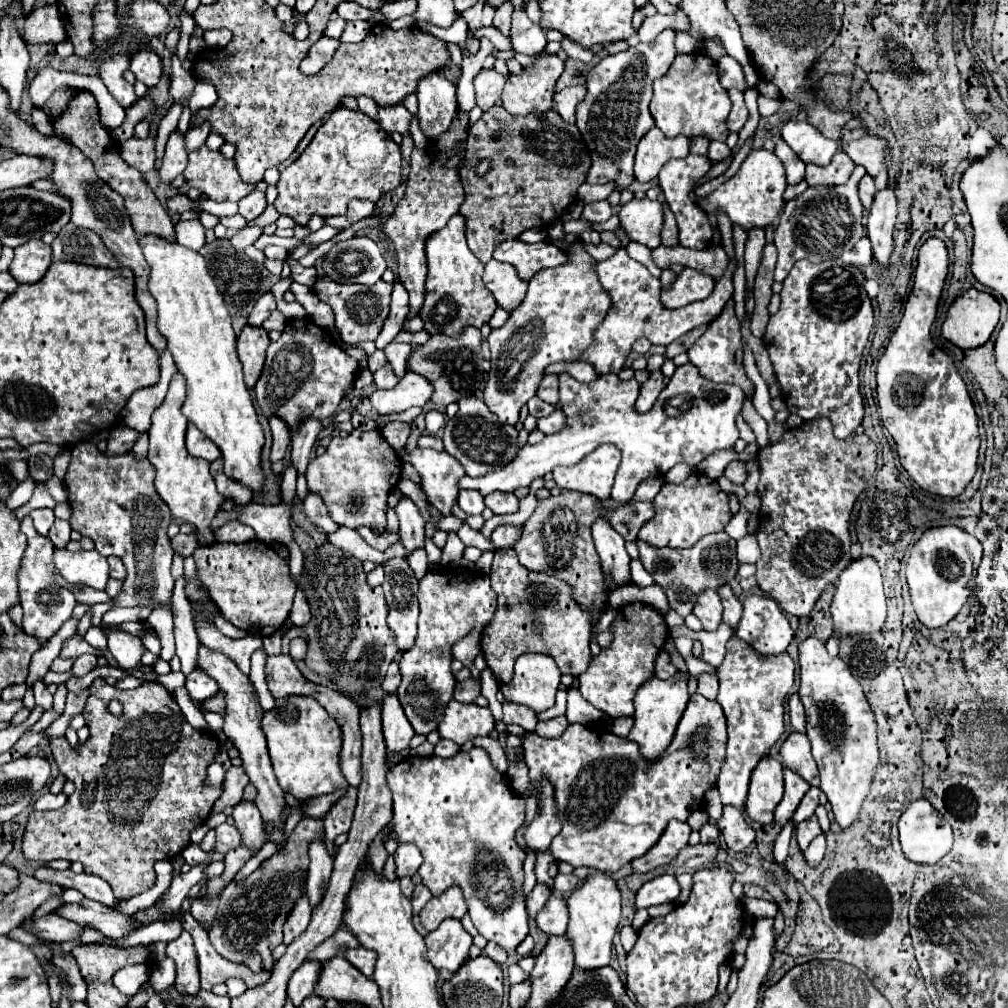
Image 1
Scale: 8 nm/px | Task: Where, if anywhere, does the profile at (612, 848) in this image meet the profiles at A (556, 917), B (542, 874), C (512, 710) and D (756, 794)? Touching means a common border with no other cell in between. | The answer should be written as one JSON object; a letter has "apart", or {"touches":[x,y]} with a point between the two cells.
{"A":"apart","B":{"touches":[552,856]},"C":{"touches":[521,726]},"D":"apart"}

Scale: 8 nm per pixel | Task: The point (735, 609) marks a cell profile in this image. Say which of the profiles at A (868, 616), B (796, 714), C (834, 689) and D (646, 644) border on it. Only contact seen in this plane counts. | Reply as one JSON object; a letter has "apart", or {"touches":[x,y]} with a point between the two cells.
{"A":"apart","B":"apart","C":"apart","D":"apart"}

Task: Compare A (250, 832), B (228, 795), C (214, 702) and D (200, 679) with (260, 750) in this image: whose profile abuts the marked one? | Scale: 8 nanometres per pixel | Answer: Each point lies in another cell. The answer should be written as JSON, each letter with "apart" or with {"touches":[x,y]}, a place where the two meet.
{"A":{"touches":[258,810]},"B":{"touches":[246,773]},"C":{"touches":[225,701]},"D":{"touches":[210,675]}}

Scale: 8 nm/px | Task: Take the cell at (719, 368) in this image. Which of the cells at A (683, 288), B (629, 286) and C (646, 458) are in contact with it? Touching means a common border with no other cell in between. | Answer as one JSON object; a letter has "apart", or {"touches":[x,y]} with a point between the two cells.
{"A":"apart","B":{"touches":[720,312]},"C":{"touches":[715,381]}}

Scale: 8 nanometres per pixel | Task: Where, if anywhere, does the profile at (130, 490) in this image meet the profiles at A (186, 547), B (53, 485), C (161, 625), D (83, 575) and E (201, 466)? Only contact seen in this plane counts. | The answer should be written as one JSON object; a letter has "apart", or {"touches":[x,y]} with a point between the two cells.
{"A":{"touches":[171,546]},"B":{"touches":[66,489]},"C":{"touches":[162,602]},"D":{"touches":[99,553]},"E":{"touches":[156,488]}}

